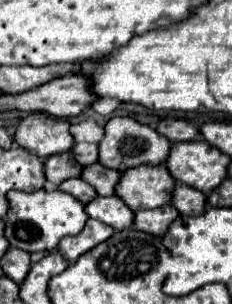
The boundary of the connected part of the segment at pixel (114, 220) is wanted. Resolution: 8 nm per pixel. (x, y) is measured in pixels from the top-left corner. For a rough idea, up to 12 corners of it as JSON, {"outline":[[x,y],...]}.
{"outline":[[118,197],[86,205],[92,219],[114,229],[132,227],[134,211]]}

